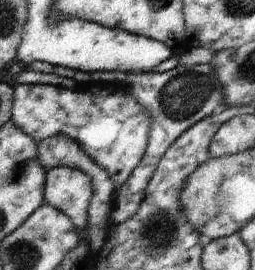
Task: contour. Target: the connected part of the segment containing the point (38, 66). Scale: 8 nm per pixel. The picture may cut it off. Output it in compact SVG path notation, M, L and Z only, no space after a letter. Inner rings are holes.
M35 61L23 66L24 70L35 72L48 72L57 76L68 75L77 86L90 87L95 90L123 90L139 100L139 104L149 112L151 118L151 132L149 132L149 142L145 149L143 158L132 170L127 180L119 190L114 190L113 206L110 220L113 224L121 224L129 220L141 206L145 187L165 151L179 138L185 130L197 124L203 118L213 115L215 112L224 110L225 100L223 100L223 88L219 84L219 78L215 76L215 70L209 63L202 65L178 65L173 69L162 73L123 73L123 72L85 72L79 70L67 70L59 65L52 65L45 61Z

